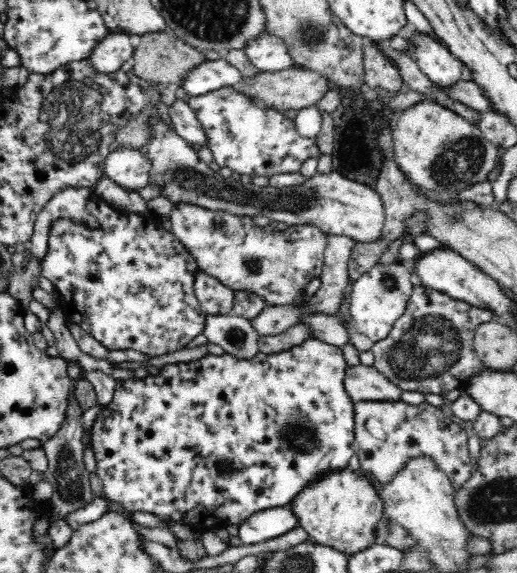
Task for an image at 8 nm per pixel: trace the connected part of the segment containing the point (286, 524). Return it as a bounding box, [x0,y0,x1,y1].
[238,506,299,544]

